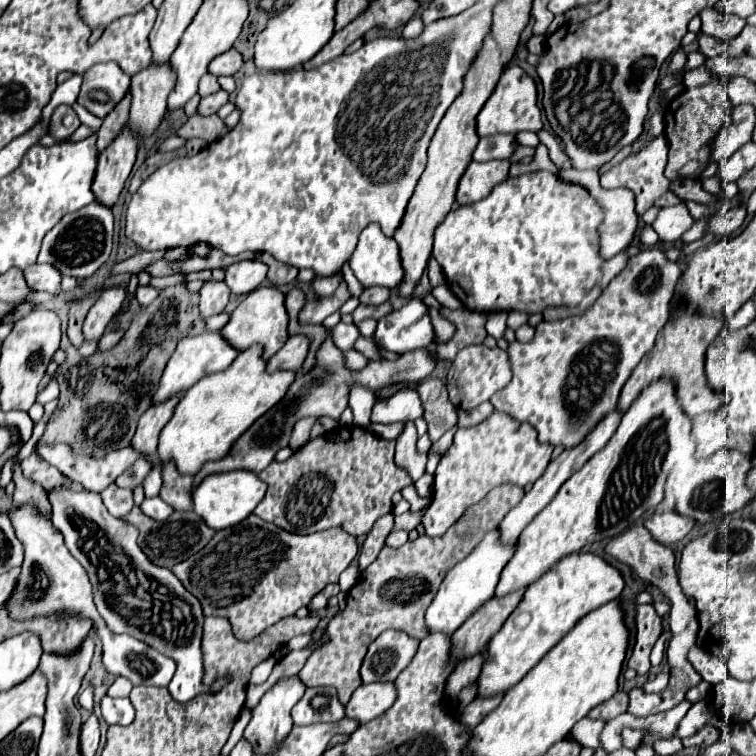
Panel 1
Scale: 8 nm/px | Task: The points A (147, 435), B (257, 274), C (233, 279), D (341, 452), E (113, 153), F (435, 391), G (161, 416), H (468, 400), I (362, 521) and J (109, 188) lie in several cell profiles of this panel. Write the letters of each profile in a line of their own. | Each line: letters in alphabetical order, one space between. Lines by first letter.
A G
B C
D I
E J
F
H

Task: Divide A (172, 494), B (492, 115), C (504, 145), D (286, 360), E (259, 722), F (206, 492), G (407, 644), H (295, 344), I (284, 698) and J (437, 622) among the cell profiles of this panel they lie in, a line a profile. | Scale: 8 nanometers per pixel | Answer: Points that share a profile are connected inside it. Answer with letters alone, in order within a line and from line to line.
A
B
C
D H
E I
F
G
J

